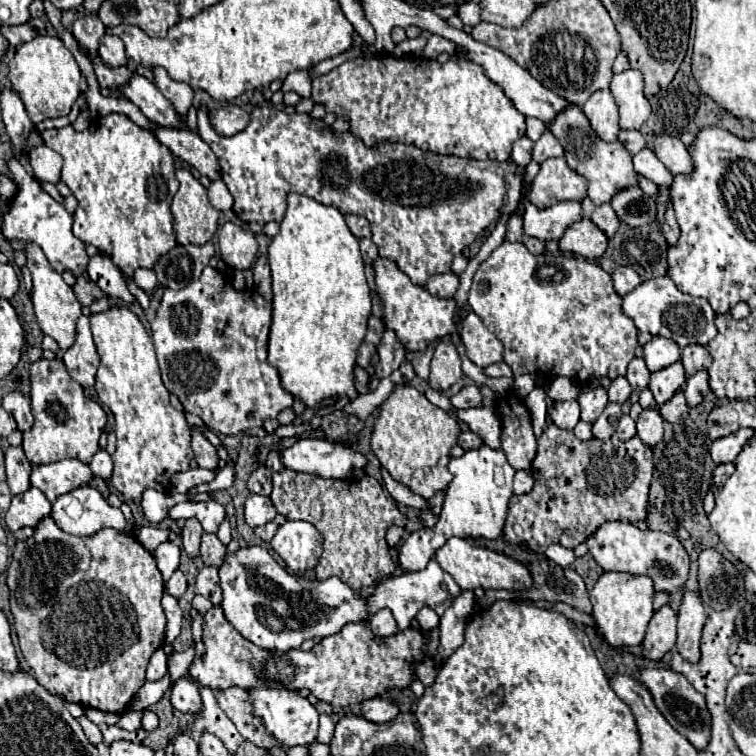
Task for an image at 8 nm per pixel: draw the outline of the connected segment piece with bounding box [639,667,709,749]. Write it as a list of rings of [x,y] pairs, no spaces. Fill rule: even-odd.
[[[641,669],[639,679],[651,691],[657,709],[671,723],[671,727],[679,731],[683,737],[687,737],[693,747],[705,749],[709,741],[709,711],[705,709],[705,697],[701,697],[701,693],[697,693],[693,685],[689,685],[689,681],[673,669]]]

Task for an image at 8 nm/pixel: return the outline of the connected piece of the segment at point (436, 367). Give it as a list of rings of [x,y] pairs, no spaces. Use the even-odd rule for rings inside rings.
[[[449,339],[439,341],[431,359],[429,385],[437,391],[447,391],[461,377],[463,371],[461,371],[461,357],[457,353],[457,347]]]

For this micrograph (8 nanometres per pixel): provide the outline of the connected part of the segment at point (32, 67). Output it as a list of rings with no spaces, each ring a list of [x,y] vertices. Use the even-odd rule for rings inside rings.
[[[37,35],[35,39],[17,47],[15,57],[9,61],[9,81],[23,99],[29,119],[35,123],[69,115],[73,103],[81,95],[79,79],[81,71],[77,67],[77,61],[59,37]]]

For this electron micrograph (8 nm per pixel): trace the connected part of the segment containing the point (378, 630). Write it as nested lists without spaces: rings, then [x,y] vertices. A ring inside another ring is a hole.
[[[379,609],[375,615],[371,615],[369,625],[371,625],[371,631],[375,637],[391,637],[399,631],[389,609]]]

